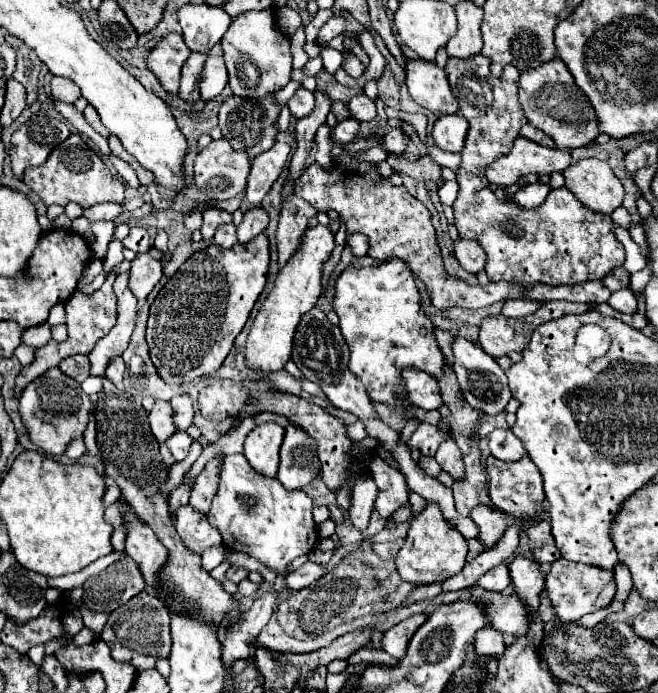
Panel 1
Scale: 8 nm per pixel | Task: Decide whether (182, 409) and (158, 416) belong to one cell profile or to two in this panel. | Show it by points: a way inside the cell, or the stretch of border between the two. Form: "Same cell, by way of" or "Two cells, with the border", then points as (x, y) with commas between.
Two cells, with the border (170, 402), (173, 410), (172, 418), (176, 427), (176, 432)

